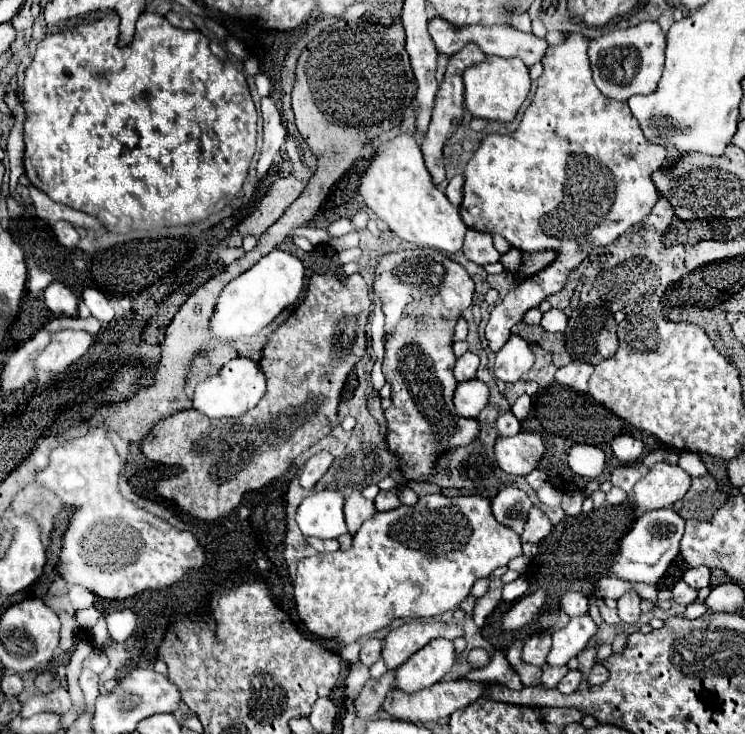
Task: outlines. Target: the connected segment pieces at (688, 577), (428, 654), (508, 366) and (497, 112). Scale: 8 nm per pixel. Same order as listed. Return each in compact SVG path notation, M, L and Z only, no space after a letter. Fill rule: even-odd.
M694 567L694 569L688 569L684 573L684 581L694 587L694 589L702 589L702 587L710 587L710 569L708 567Z
M432 639L396 669L396 687L414 693L438 683L454 665L456 649L450 639Z
M510 335L510 339L504 343L504 347L496 353L496 363L494 363L494 375L502 381L518 381L530 367L534 365L534 353L528 345L518 335Z
M486 57L478 65L470 65L464 71L464 105L466 109L480 119L512 121L530 93L530 77L522 59L516 57Z

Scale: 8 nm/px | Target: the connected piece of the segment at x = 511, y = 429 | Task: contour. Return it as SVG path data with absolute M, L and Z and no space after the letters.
M504 411L496 421L496 429L498 429L500 437L512 437L520 431L520 421L516 419L516 415L512 411Z

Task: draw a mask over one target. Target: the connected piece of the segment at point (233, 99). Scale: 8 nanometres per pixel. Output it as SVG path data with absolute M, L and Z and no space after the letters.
M142 13L136 23L136 33L130 45L120 47L120 19L118 15L106 15L92 25L82 25L74 31L54 33L40 41L38 51L26 69L24 79L24 101L26 101L26 121L24 121L24 169L26 177L34 187L44 191L52 201L64 203L72 209L90 213L98 217L108 231L112 233L126 233L126 231L146 231L146 229L162 229L162 227L176 227L186 223L196 223L212 213L226 207L242 189L250 161L256 153L256 109L250 97L250 89L246 79L232 63L222 63L210 51L210 39L202 31L184 31L172 27L162 15Z

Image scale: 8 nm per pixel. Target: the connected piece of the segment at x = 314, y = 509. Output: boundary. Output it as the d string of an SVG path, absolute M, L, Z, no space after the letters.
M312 491L302 499L296 511L296 523L306 537L312 535L318 539L336 539L338 535L348 533L342 507L344 497L338 491Z

